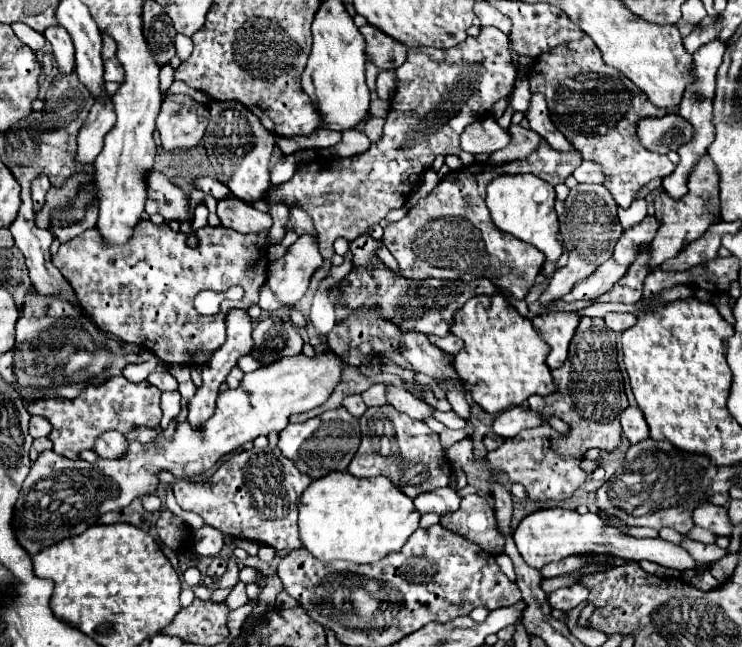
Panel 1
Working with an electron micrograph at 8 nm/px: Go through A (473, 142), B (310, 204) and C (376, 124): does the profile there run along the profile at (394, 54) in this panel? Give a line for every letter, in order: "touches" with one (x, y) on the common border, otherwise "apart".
A: apart
B: touches (404, 60)
C: apart

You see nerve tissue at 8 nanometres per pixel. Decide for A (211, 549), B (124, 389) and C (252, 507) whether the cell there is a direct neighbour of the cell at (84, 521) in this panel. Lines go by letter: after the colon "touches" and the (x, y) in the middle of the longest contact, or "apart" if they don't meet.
A: apart
B: touches (63, 455)
C: touches (189, 478)

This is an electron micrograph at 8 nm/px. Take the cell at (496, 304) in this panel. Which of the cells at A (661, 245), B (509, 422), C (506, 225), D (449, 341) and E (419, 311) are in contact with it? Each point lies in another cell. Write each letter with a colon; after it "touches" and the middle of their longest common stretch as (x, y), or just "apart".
A: apart
B: touches (509, 408)
C: apart
D: touches (459, 338)
E: touches (465, 302)

